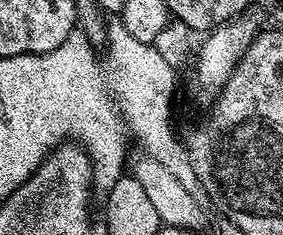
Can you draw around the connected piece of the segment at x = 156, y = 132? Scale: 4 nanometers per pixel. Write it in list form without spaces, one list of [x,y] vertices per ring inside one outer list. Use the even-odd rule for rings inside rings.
[[[114,19],[106,26],[108,46],[110,45],[110,65],[118,69],[118,109],[124,116],[130,117],[130,129],[138,136],[138,141],[146,145],[145,152],[156,158],[188,190],[188,195],[195,197],[199,203],[206,201],[206,192],[192,171],[192,163],[186,154],[186,146],[174,134],[170,126],[170,96],[174,93],[174,75],[176,69],[164,63],[163,56],[153,45],[140,43],[124,31],[121,20]]]

